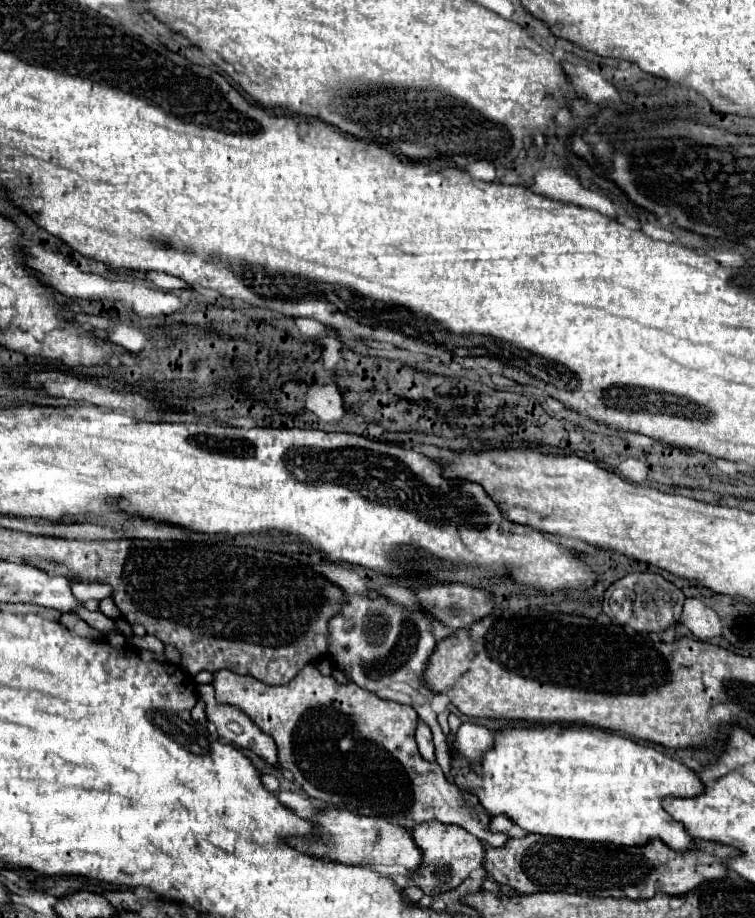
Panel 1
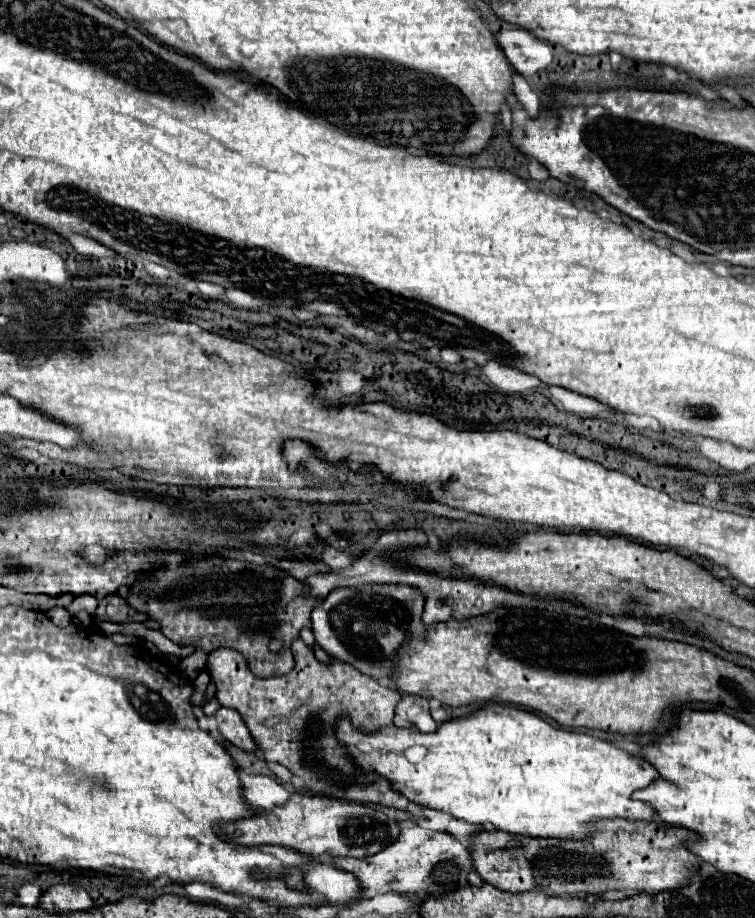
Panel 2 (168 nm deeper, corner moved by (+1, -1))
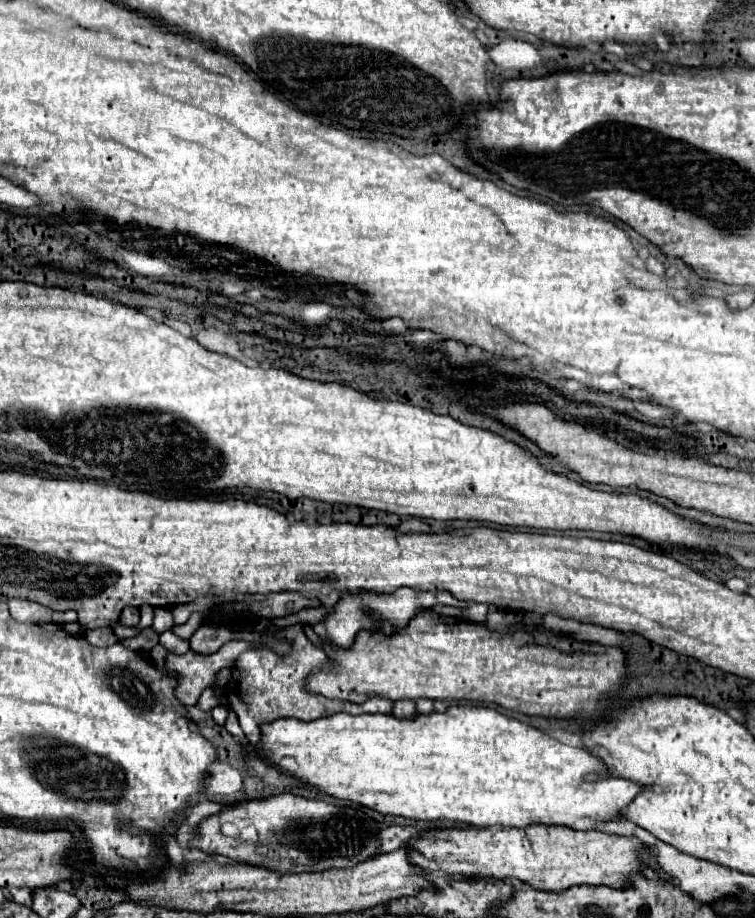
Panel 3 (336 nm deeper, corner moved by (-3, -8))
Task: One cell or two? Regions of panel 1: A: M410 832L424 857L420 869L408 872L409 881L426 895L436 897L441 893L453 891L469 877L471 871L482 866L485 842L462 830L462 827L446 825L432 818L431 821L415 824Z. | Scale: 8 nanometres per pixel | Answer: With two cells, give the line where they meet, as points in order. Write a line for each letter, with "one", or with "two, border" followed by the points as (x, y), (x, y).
A: one

